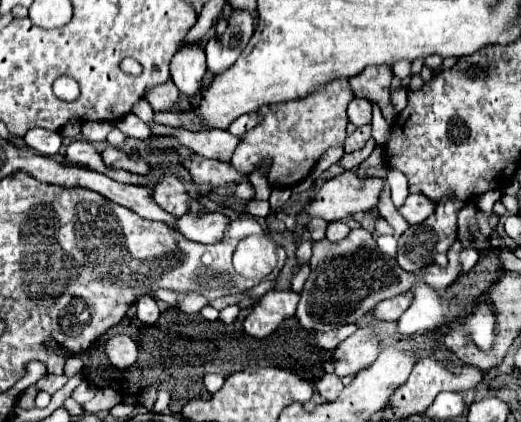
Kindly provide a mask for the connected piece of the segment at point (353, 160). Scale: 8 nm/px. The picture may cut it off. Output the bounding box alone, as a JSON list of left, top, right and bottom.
[339,139,375,171]

